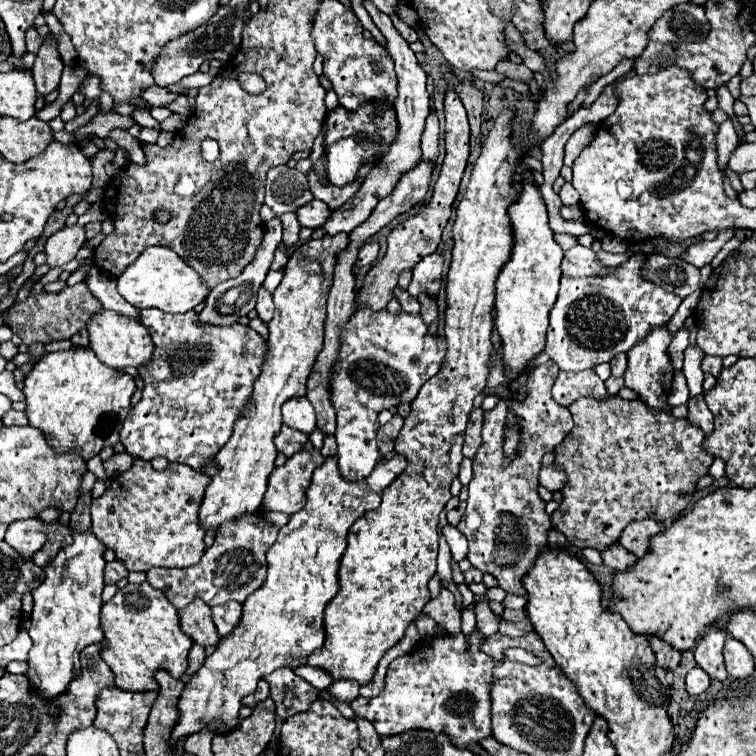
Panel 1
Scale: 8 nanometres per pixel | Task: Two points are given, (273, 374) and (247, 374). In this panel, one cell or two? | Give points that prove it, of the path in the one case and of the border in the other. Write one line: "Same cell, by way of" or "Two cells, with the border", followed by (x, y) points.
Two cells, with the border (221, 449), (233, 436), (234, 424), (241, 419), (243, 413), (251, 405), (255, 383), (257, 383), (262, 375), (265, 355), (269, 352), (268, 339)

